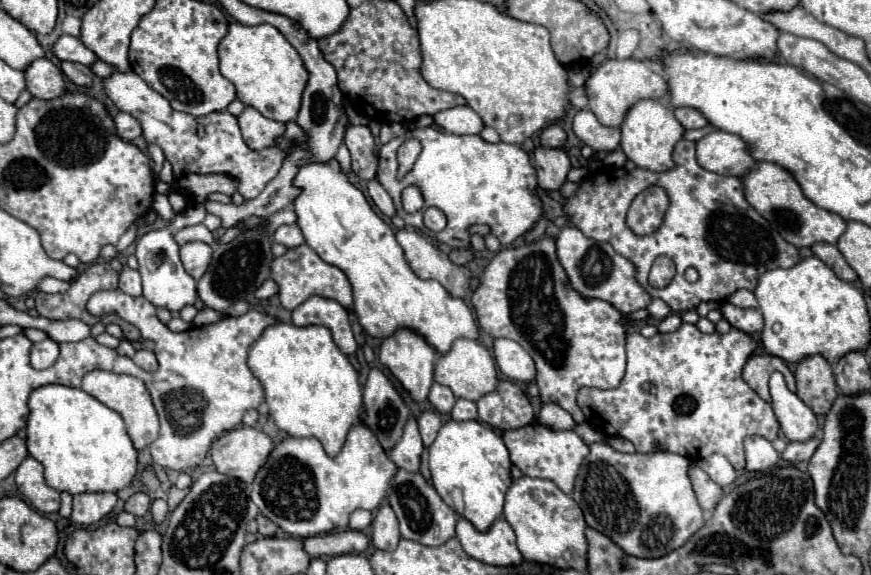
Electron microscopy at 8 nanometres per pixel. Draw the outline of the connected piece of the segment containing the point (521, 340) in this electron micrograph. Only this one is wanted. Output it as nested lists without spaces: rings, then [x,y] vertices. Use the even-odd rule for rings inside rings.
[[[540,238],[532,244],[496,252],[494,258],[486,264],[478,288],[472,292],[472,304],[476,308],[478,324],[486,334],[490,334],[492,338],[516,340],[532,356],[536,364],[536,384],[540,388],[542,402],[554,402],[562,406],[578,424],[584,422],[584,416],[580,416],[580,408],[576,404],[578,390],[582,386],[608,390],[616,388],[622,382],[626,372],[626,334],[630,330],[630,324],[648,318],[646,310],[636,310],[624,316],[610,302],[578,294],[570,286],[566,270],[558,262],[554,238]]]

